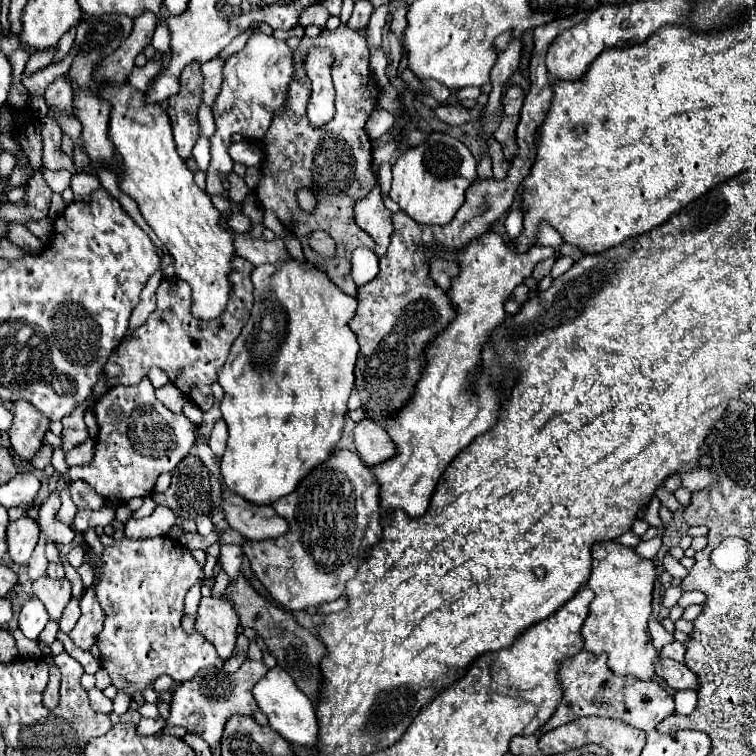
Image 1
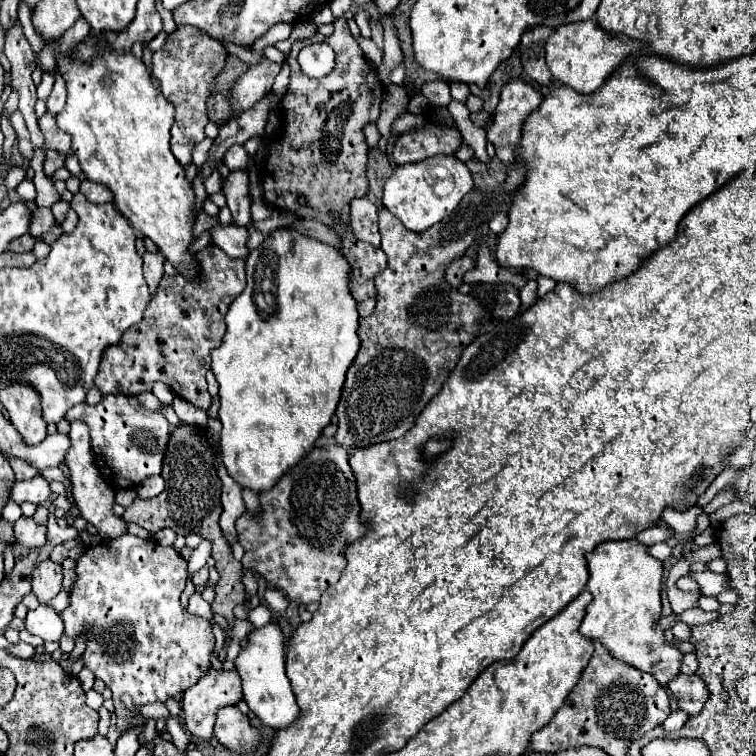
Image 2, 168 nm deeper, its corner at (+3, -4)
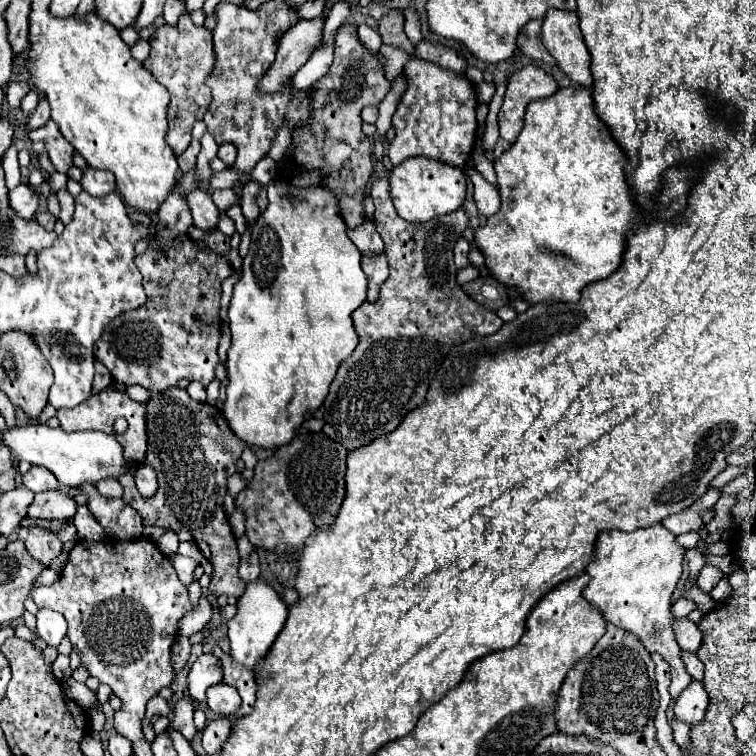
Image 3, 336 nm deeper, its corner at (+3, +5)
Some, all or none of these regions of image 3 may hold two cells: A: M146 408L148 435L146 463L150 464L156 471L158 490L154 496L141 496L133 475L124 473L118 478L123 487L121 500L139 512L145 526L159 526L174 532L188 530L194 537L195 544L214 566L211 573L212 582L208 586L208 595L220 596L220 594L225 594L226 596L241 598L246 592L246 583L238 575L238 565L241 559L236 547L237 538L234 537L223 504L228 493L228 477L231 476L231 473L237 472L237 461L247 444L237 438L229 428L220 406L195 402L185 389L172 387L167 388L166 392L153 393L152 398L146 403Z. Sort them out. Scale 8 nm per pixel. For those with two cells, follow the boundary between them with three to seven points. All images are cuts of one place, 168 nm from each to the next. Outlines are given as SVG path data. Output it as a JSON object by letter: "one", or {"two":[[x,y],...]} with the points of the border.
{"A":"one"}

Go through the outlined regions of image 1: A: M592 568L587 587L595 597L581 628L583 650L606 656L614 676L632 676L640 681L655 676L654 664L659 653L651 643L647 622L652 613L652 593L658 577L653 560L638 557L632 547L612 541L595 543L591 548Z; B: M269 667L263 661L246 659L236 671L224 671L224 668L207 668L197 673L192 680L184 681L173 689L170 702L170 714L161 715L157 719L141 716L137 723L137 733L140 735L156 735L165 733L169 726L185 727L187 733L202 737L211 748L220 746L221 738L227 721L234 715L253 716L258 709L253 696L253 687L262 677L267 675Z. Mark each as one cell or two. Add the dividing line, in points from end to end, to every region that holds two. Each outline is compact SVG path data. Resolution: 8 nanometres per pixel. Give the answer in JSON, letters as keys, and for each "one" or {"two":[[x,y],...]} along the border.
{"A":"one","B":"one"}

